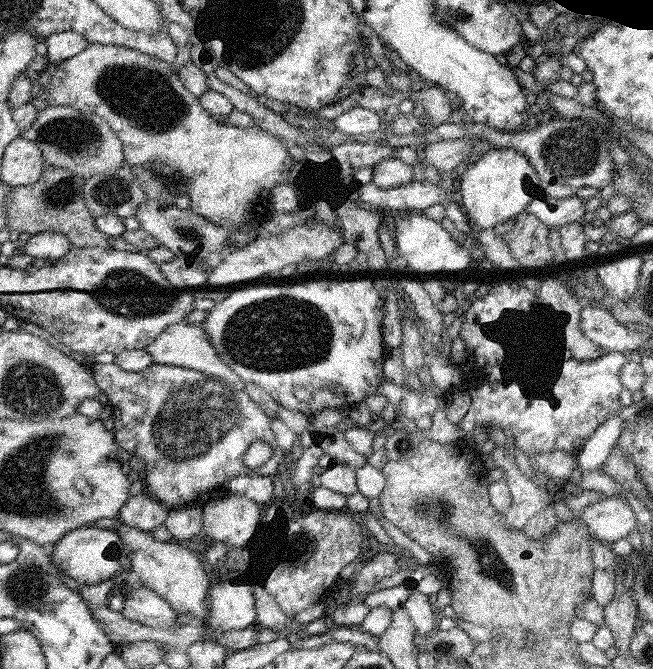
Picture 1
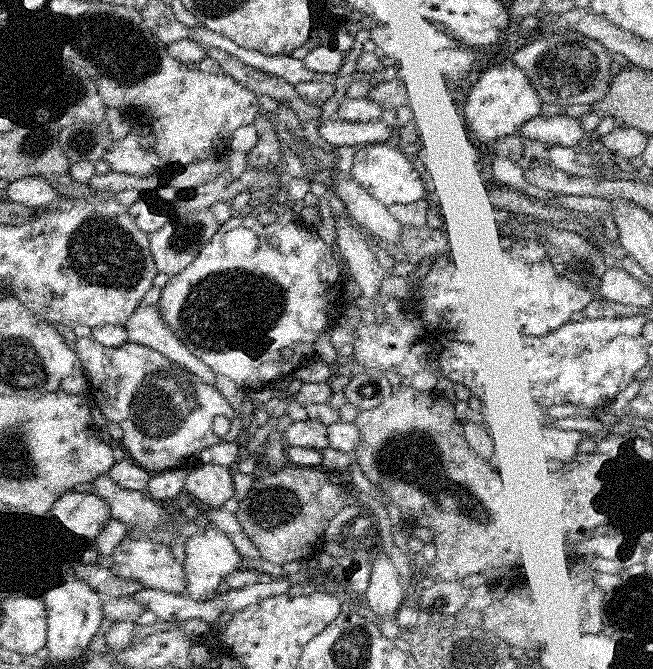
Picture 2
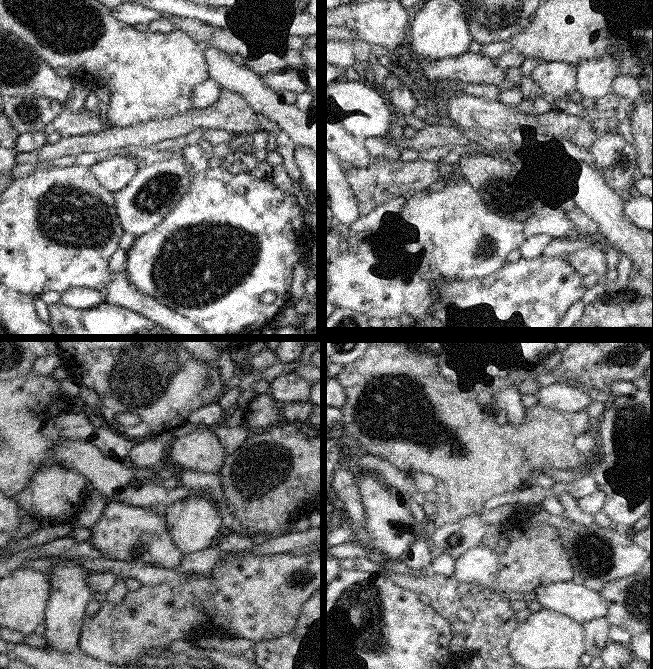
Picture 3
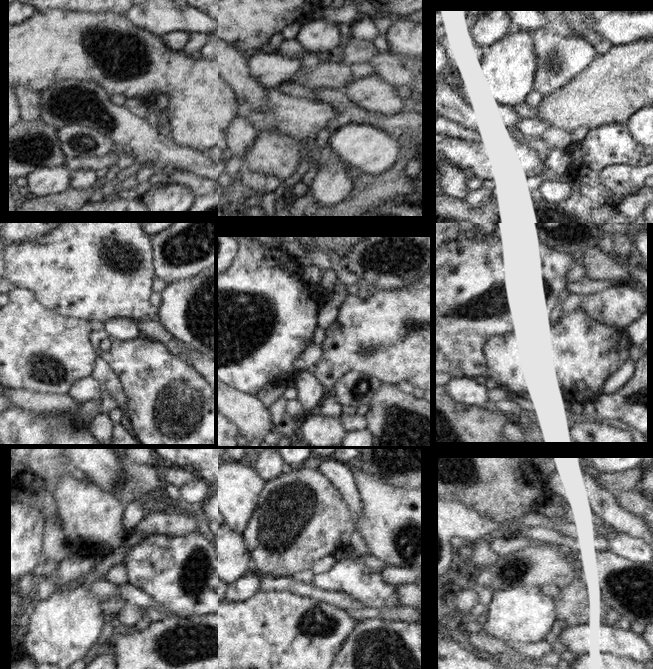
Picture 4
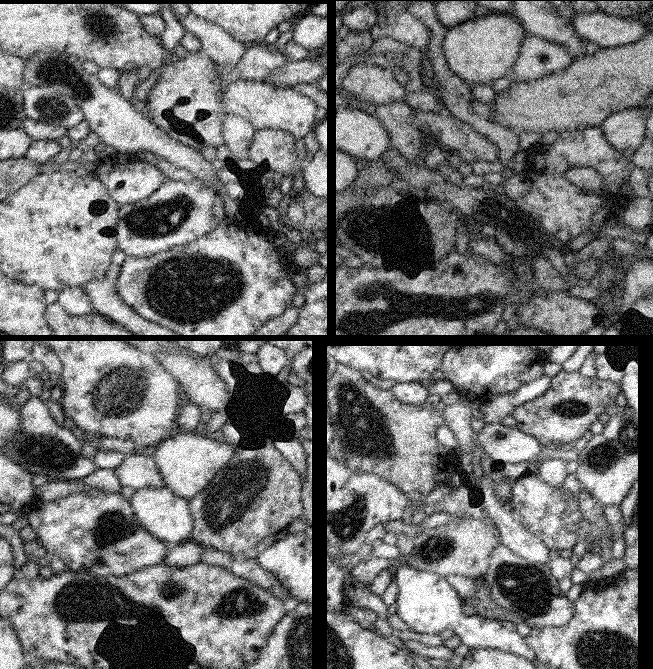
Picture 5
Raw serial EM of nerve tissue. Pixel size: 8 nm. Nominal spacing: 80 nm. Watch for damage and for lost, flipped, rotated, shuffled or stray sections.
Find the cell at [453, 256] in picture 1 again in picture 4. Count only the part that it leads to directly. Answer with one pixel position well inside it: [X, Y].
[369, 148]

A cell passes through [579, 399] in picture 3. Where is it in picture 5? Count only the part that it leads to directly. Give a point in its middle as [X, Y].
[503, 445]

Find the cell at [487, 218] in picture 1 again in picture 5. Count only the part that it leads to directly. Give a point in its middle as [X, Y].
[480, 51]

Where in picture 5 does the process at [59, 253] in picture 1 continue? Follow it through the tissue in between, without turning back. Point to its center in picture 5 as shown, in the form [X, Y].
[4, 145]

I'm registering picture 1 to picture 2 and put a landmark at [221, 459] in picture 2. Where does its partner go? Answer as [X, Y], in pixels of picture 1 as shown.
[250, 493]

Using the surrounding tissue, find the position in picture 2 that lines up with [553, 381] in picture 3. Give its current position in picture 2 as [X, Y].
[609, 429]

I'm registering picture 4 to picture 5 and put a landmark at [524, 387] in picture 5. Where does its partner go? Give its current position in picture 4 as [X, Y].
[603, 377]

